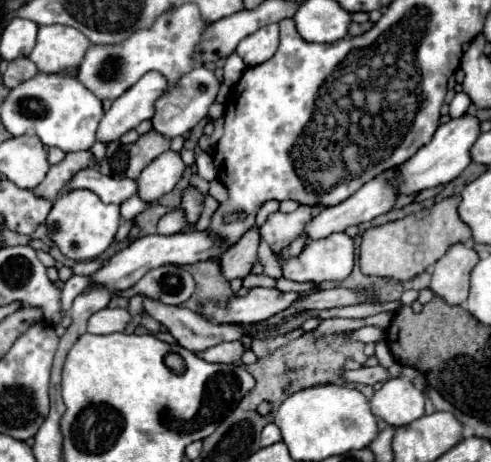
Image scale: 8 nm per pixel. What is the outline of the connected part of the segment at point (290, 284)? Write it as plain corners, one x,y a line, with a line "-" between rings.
281,277
276,281
276,287
282,292
295,291
300,293
310,289
318,288
318,285
312,282
296,283
288,279
285,279
284,277

